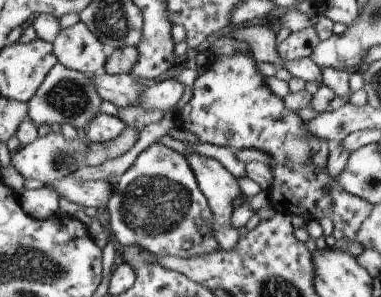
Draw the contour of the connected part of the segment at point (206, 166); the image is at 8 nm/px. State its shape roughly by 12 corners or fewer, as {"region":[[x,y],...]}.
{"region":[[184,157],[213,212],[220,248],[231,250],[239,232],[231,224],[236,178],[215,158]]}

